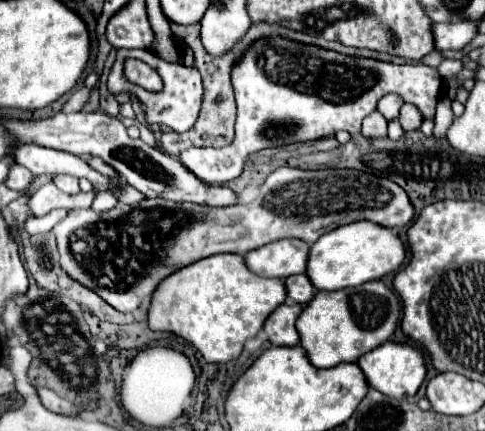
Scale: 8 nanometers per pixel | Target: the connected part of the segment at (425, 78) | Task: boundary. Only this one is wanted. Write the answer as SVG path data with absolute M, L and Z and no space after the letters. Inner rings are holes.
M286 37L254 41L232 67L232 85L238 105L232 145L222 149L192 147L180 155L180 161L210 185L236 179L242 173L244 161L254 151L334 137L336 131L358 131L360 121L388 93L396 93L406 103L416 105L424 119L434 119L436 103L442 95L440 73L424 63L398 65L304 45ZM296 87L306 87L306 93L296 91Z

